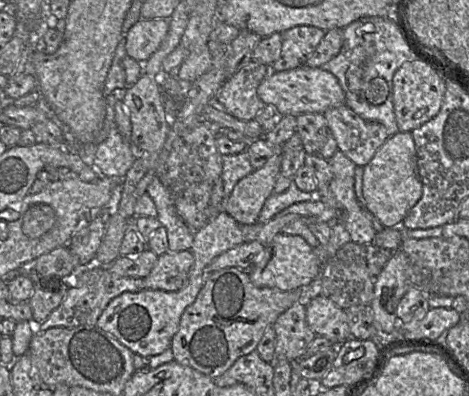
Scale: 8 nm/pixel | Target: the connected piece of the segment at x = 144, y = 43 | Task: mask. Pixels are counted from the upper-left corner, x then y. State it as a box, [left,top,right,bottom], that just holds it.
[125,19,169,64]

